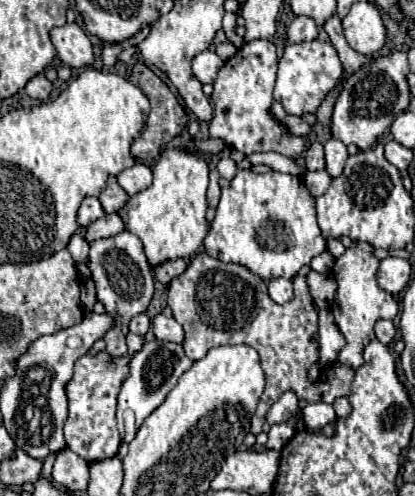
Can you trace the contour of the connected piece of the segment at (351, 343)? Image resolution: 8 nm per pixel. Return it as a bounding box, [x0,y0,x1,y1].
[331,241,399,369]

